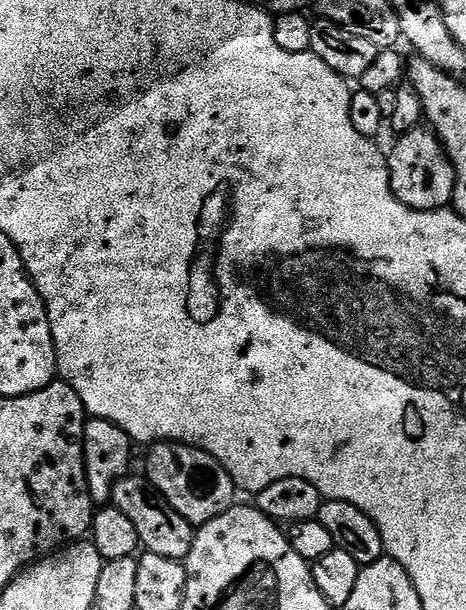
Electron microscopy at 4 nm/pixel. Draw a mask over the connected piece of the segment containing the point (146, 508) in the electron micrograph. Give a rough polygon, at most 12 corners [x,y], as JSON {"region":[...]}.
{"region":[[128,475],[110,504],[140,546],[186,562],[196,530],[146,476]]}

